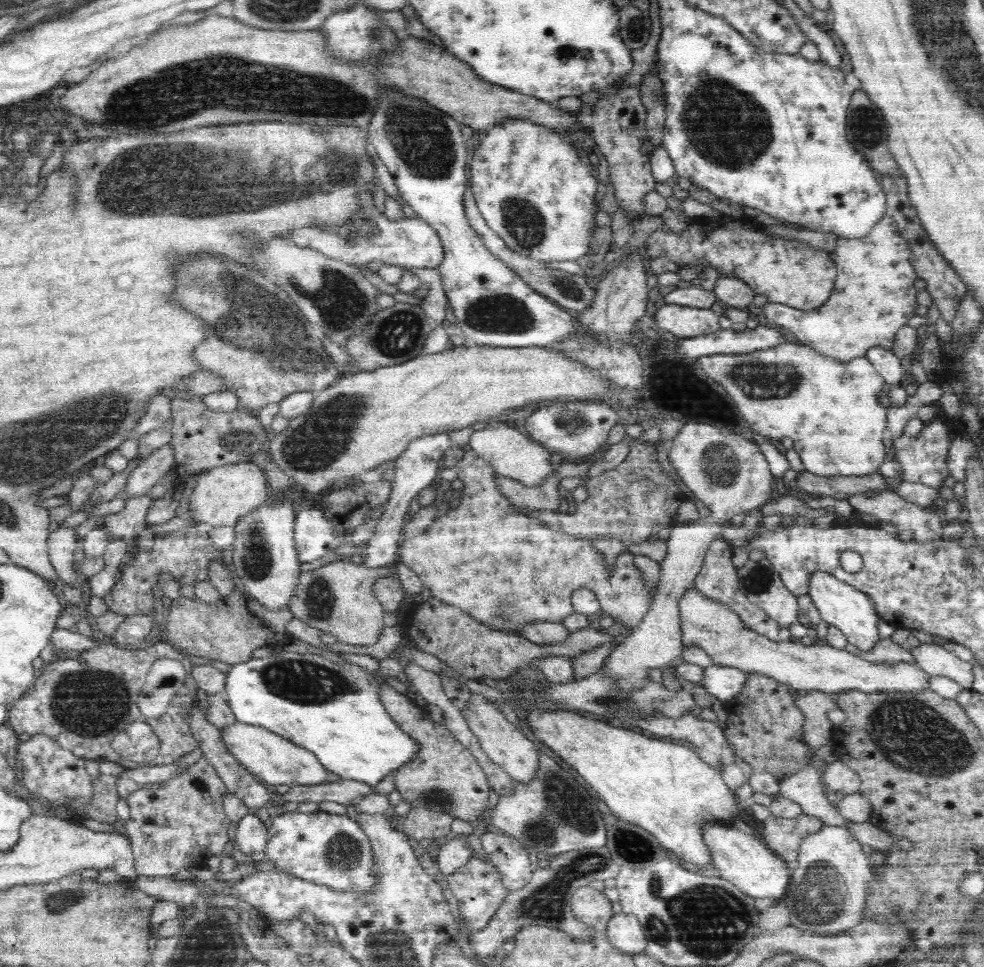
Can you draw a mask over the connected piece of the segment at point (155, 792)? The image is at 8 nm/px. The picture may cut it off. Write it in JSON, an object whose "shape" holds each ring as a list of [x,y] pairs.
{"shape":[[[202,758],[188,768],[186,774],[172,778],[162,788],[135,790],[127,801],[132,808],[132,818],[125,823],[132,840],[131,850],[138,877],[170,877],[180,868],[196,864],[204,866],[210,856],[224,852],[228,844],[230,819],[226,818],[224,796],[227,786],[218,776],[209,759]]]}

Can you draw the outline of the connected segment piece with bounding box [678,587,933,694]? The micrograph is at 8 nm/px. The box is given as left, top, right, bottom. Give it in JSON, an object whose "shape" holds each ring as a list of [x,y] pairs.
{"shape":[[[688,587],[683,592],[682,598],[678,600],[678,612],[684,649],[702,648],[710,655],[714,665],[738,668],[746,674],[764,675],[788,685],[792,691],[798,693],[859,690],[865,693],[906,691],[922,694],[930,690],[933,680],[929,673],[908,662],[872,663],[860,658],[858,654],[851,654],[845,649],[837,650],[829,645],[804,646],[792,641],[772,641],[760,633],[754,633],[730,606],[703,596],[696,587]]]}

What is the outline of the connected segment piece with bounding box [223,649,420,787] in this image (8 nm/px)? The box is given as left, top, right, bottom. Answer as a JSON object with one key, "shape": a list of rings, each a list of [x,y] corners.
{"shape":[[[285,649],[264,658],[250,657],[249,660],[231,667],[230,672],[225,674],[226,686],[223,690],[226,702],[237,720],[264,727],[314,753],[327,770],[337,776],[374,787],[388,772],[410,762],[420,750],[418,743],[410,738],[410,734],[398,728],[396,721],[386,712],[379,699],[378,684],[384,682],[384,678],[390,676],[393,682],[400,682],[400,678],[384,666],[382,676],[374,678],[356,664],[336,664],[315,653],[294,653]]]}

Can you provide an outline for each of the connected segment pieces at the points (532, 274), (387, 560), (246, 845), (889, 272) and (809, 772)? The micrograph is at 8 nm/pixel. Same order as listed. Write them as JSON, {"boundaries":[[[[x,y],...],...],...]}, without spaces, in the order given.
{"boundaries":[[[[470,182],[467,184],[465,190],[465,196],[463,197],[466,218],[470,226],[478,233],[480,239],[486,248],[489,248],[490,253],[494,254],[499,260],[502,260],[508,268],[517,272],[522,280],[526,284],[530,285],[536,292],[554,301],[558,306],[571,313],[580,313],[583,309],[586,309],[591,301],[594,300],[595,290],[592,289],[588,283],[586,283],[586,278],[580,275],[571,274],[564,270],[559,270],[555,268],[555,264],[546,264],[541,261],[536,261],[534,258],[526,257],[520,253],[514,252],[512,248],[508,248],[506,243],[498,236],[487,224],[485,218],[481,215],[479,211],[477,200],[474,198],[473,188],[470,186]]],[[[448,433],[422,436],[421,439],[413,440],[395,462],[395,476],[389,500],[379,523],[375,526],[372,538],[368,538],[360,551],[362,562],[366,567],[390,567],[398,562],[398,549],[404,539],[403,528],[409,517],[406,513],[410,501],[417,498],[418,492],[426,486],[434,484],[436,472],[439,467],[438,461],[444,457],[444,452],[450,448]]],[[[248,813],[237,822],[237,831],[234,836],[235,846],[239,851],[249,856],[263,852],[268,842],[268,831],[262,820]]],[[[885,214],[878,221],[878,224],[874,224],[874,228],[871,228],[870,232],[860,236],[858,240],[856,240],[856,237],[838,237],[837,246],[834,251],[834,265],[837,269],[837,278],[835,280],[834,292],[832,292],[830,298],[826,301],[826,304],[822,304],[822,306],[818,306],[818,308],[803,311],[797,308],[787,307],[786,305],[780,303],[767,302],[761,307],[761,321],[774,322],[772,326],[776,328],[777,326],[788,328],[788,330],[796,336],[800,343],[805,343],[816,350],[816,352],[842,362],[848,362],[857,356],[866,356],[866,354],[868,354],[868,352],[874,347],[882,347],[883,350],[890,350],[894,342],[896,342],[897,332],[900,331],[902,327],[907,325],[906,322],[908,322],[908,318],[910,318],[910,316],[914,316],[914,308],[916,308],[916,293],[918,290],[914,287],[913,282],[917,279],[917,273],[914,271],[913,264],[911,262],[912,256],[913,250],[910,249],[910,244],[905,237],[898,232],[894,217]]],[[[808,758],[800,770],[779,782],[779,792],[782,797],[797,802],[804,814],[819,818],[824,825],[846,827],[849,820],[826,797],[821,776]]]]}

